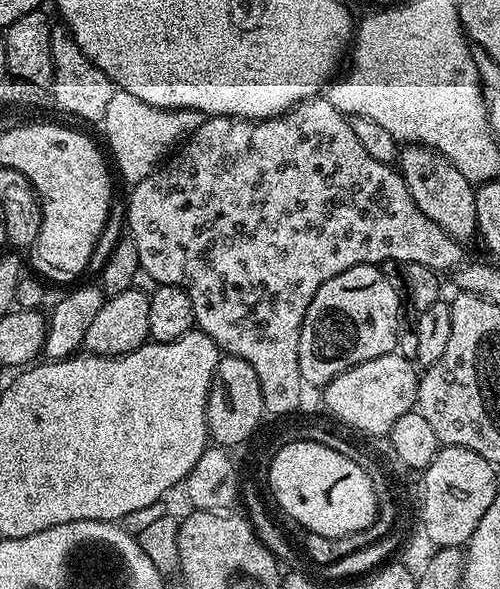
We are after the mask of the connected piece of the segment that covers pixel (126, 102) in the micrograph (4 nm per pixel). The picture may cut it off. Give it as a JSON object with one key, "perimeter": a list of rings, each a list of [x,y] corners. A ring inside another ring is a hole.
{"perimeter":[[[119,91],[114,95],[114,99],[110,99],[109,105],[106,107],[106,115],[104,116],[102,122],[102,128],[104,128],[104,137],[108,140],[108,145],[112,148],[112,157],[111,160],[114,162],[116,160],[116,165],[120,168],[120,173],[122,176],[128,180],[128,183],[135,183],[141,181],[142,179],[146,179],[150,176],[150,174],[156,172],[157,169],[160,168],[161,165],[164,164],[166,158],[183,142],[185,139],[192,136],[192,133],[195,129],[198,128],[203,121],[205,121],[205,114],[199,113],[198,111],[194,111],[193,109],[163,109],[162,107],[150,107],[150,103],[142,103],[142,99],[135,98],[134,95],[130,95],[129,93],[121,93]]]}

